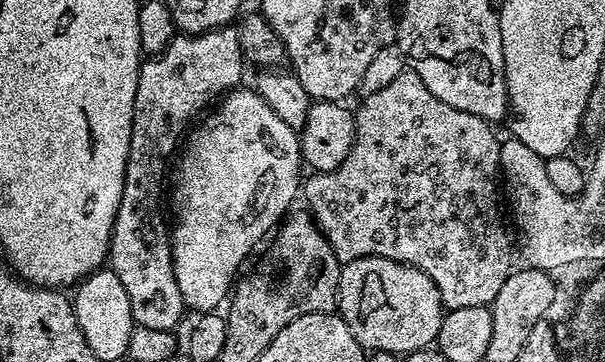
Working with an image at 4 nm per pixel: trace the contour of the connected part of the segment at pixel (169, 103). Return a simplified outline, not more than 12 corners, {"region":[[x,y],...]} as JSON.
{"region":[[236,25],[141,63],[107,266],[134,323],[176,331],[165,161],[242,85]]}

